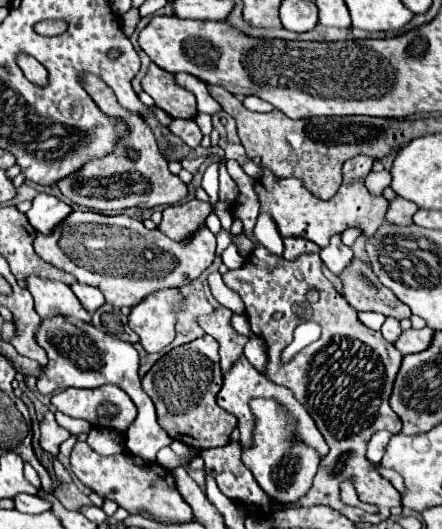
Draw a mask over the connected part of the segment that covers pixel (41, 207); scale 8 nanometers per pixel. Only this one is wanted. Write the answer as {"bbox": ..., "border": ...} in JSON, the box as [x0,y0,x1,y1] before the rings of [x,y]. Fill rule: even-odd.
{"bbox":[26,193,72,233],"border":[[[38,193],[32,199],[32,207],[28,209],[26,217],[34,229],[46,233],[52,227],[56,227],[62,219],[66,219],[66,215],[70,211],[72,211],[72,207],[68,203],[64,203],[62,199],[58,199],[54,195]]]}

